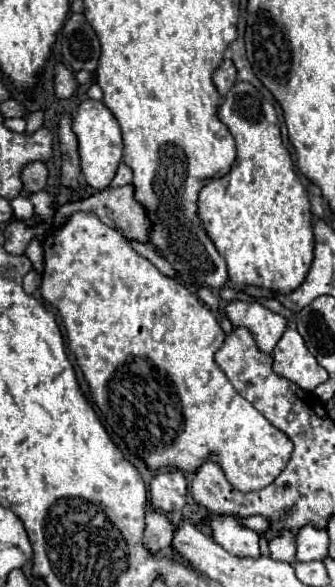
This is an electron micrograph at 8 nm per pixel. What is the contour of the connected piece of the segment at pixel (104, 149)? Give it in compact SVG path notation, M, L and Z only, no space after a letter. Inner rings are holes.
M88 99L78 107L78 113L74 117L74 133L78 137L80 169L86 183L98 191L106 189L112 183L116 169L122 161L122 135L120 135L120 125L116 117L110 113L110 109L102 101Z

